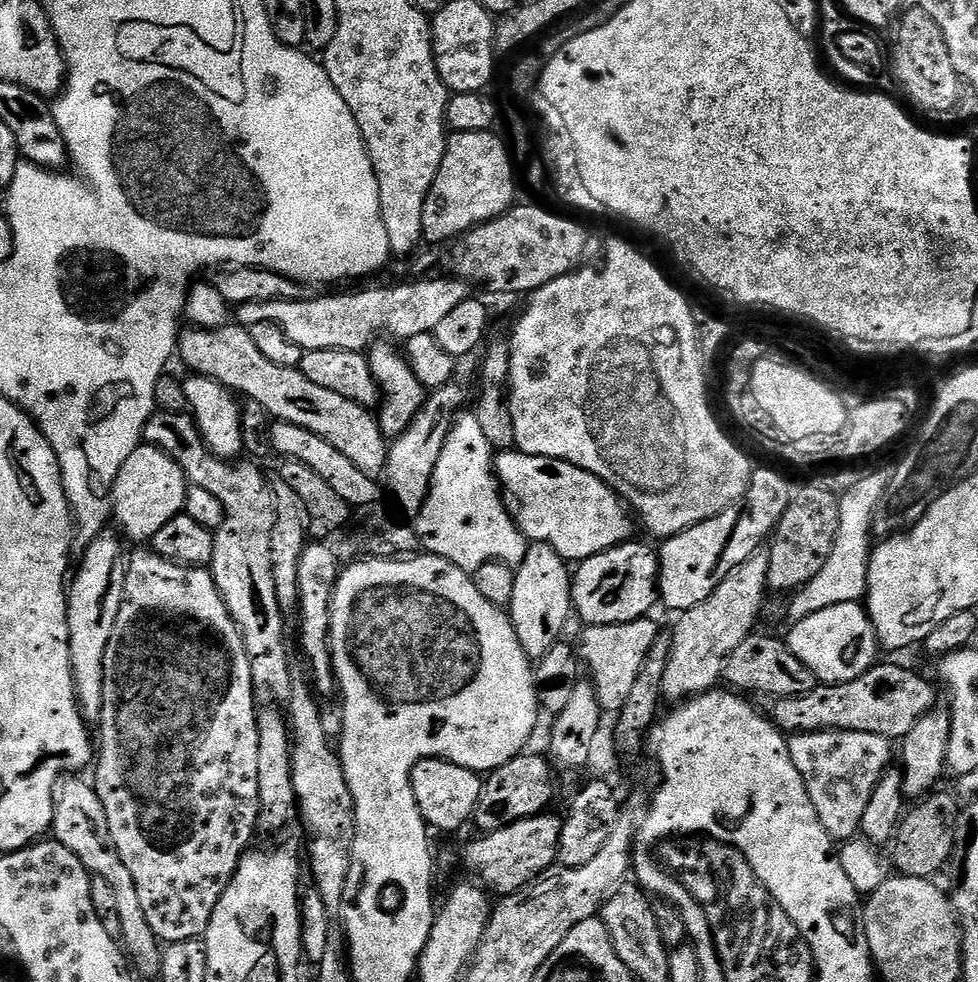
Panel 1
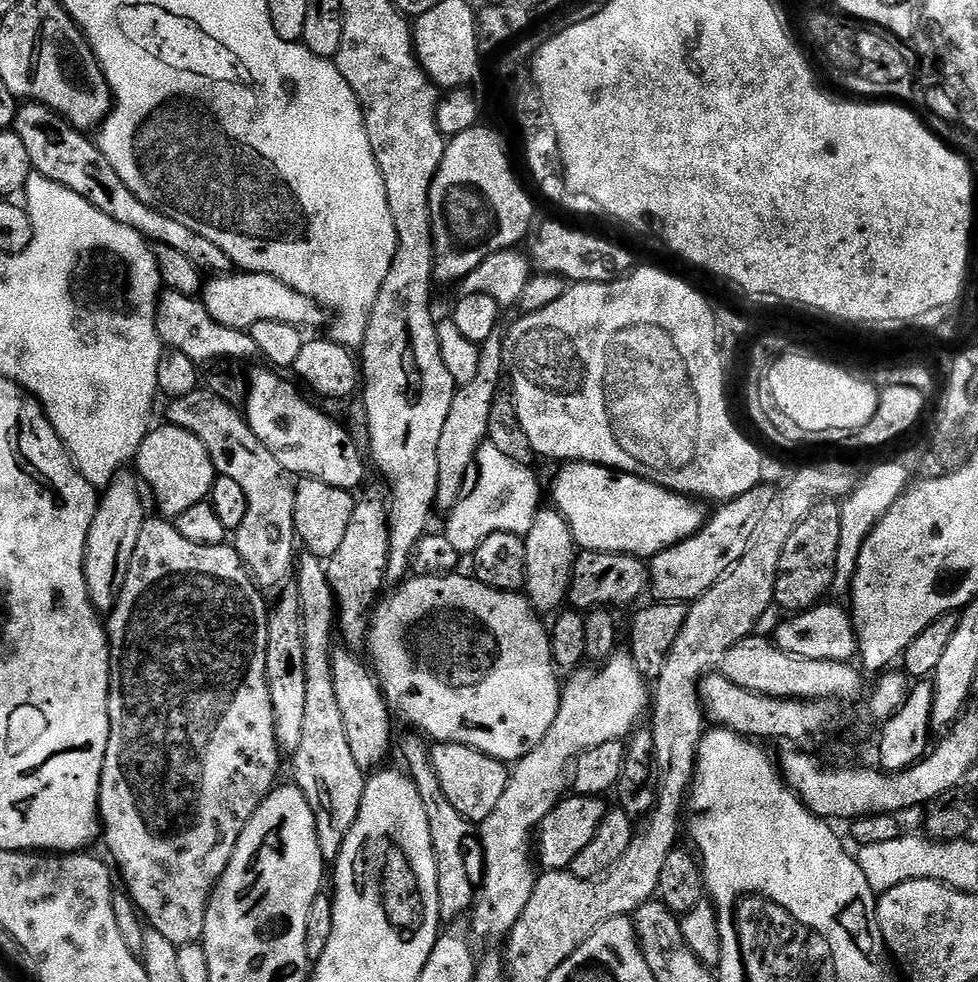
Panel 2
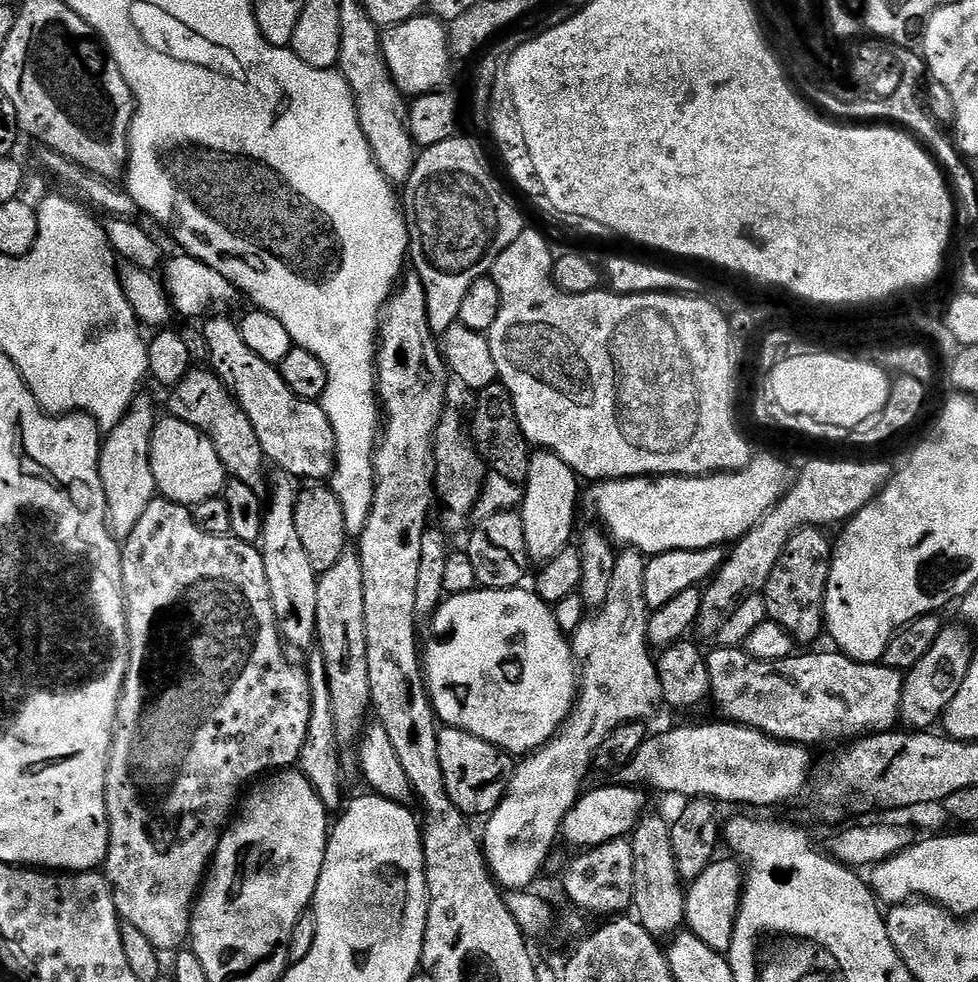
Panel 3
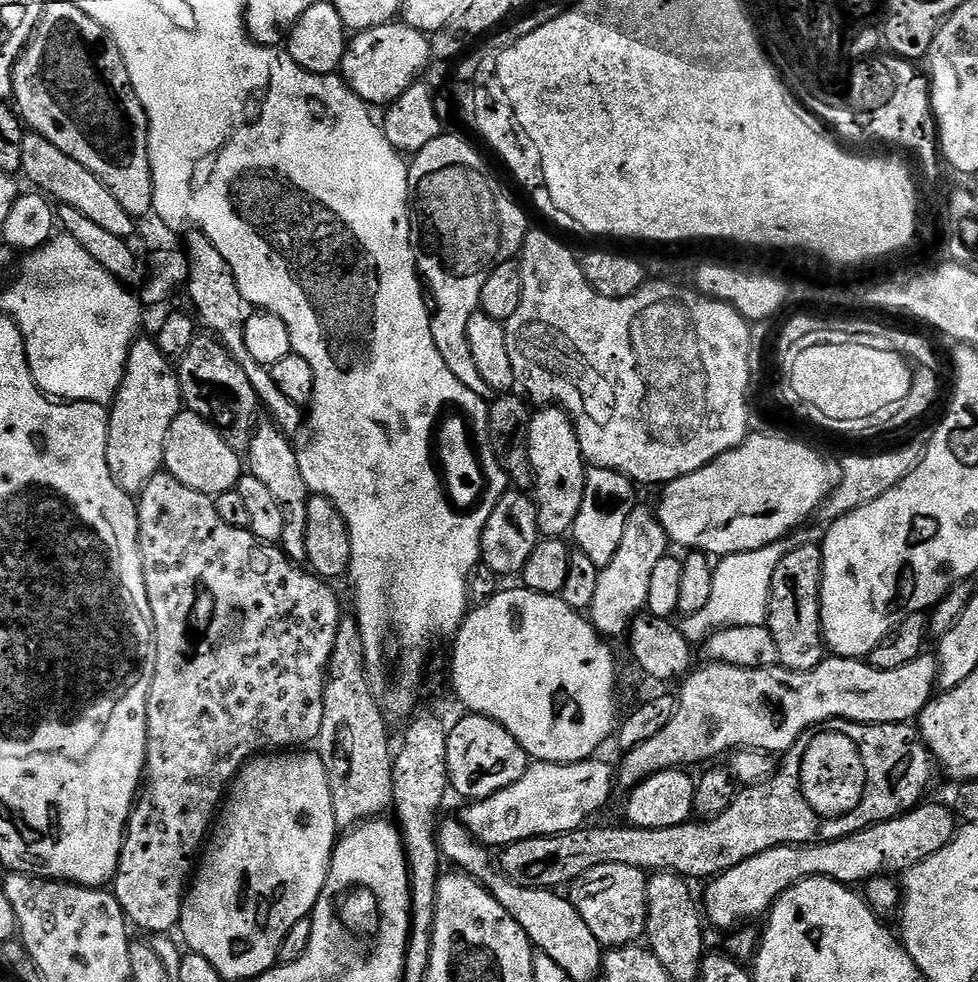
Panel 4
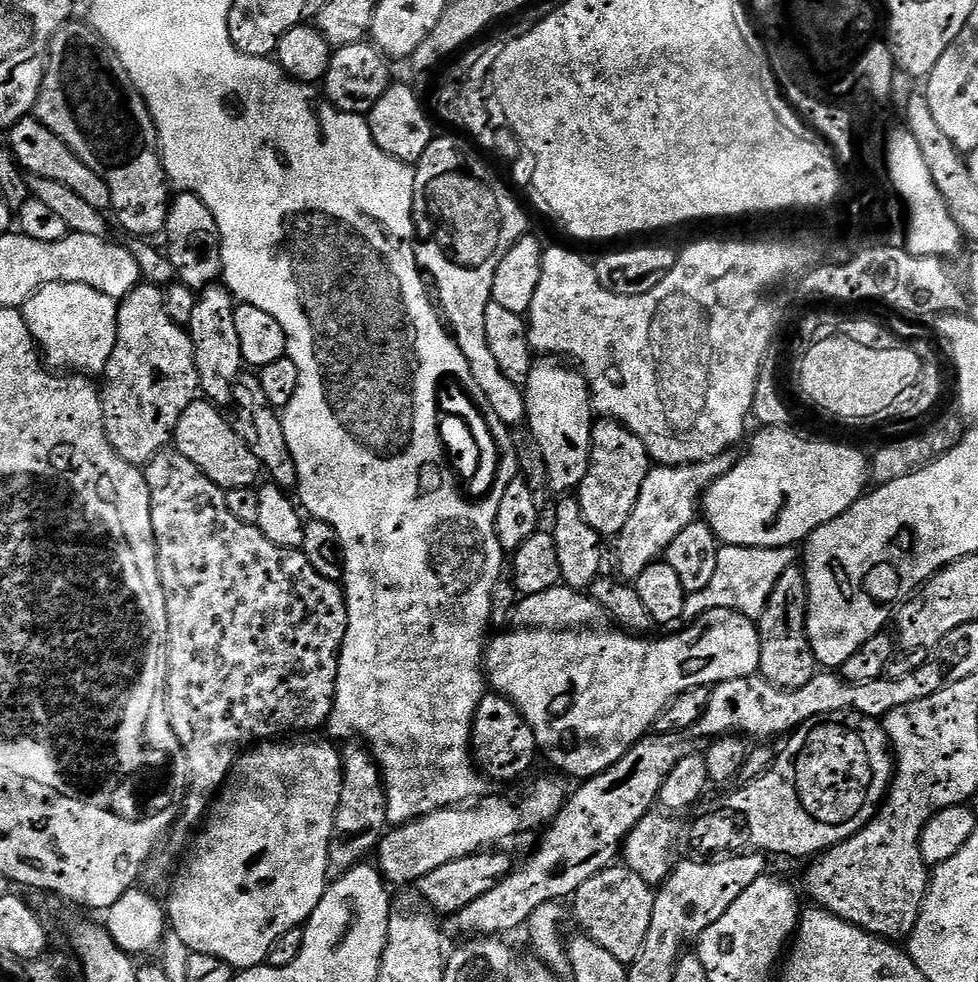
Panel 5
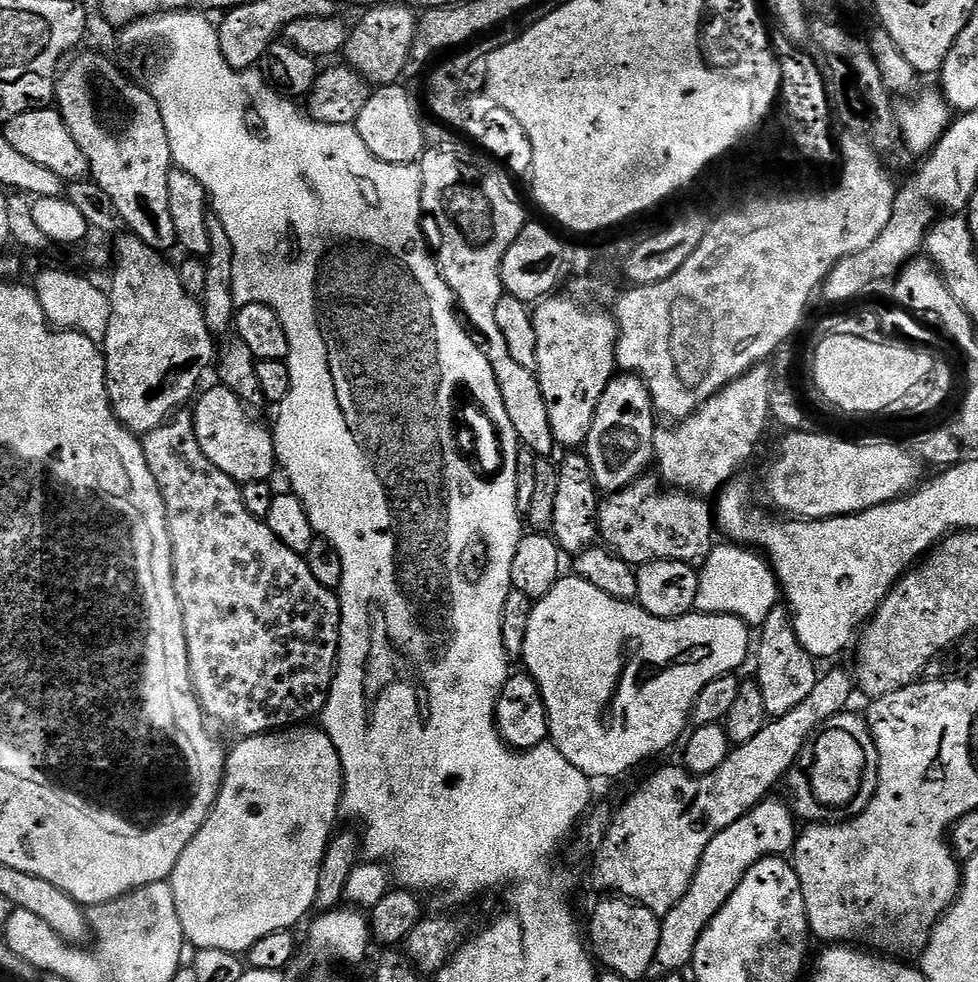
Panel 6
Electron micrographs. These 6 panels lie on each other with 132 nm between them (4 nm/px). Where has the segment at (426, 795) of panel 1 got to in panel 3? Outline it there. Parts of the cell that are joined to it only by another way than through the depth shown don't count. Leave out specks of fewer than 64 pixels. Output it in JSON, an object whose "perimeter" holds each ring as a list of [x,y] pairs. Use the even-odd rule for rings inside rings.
{"perimeter":[[[441,727],[436,737],[438,758],[442,762],[442,778],[446,778],[446,790],[454,806],[468,818],[491,816],[508,792],[514,771],[513,757],[498,746],[460,728]]]}

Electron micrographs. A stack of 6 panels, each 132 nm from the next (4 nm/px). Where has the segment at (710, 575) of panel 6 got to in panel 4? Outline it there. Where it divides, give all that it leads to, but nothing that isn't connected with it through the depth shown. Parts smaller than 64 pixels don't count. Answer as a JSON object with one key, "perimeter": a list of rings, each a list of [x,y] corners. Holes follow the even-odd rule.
{"perimeter":[[[812,522],[797,528],[792,535],[785,536],[779,544],[719,557],[712,569],[714,587],[710,590],[710,599],[706,602],[706,606],[702,606],[702,610],[698,610],[698,614],[690,614],[679,621],[680,633],[687,638],[689,644],[699,646],[703,645],[713,632],[719,632],[721,628],[767,625],[770,586],[774,582],[774,570],[778,570],[778,562],[782,562],[782,558],[790,554],[790,550],[798,550],[798,546],[823,545],[827,533],[827,527],[823,523]]]}

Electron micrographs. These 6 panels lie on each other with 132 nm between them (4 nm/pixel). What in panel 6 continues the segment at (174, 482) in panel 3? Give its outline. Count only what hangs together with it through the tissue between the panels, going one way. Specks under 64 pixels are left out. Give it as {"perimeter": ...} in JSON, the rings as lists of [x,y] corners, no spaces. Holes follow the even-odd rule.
{"perimeter":[[[205,387],[195,401],[196,408],[191,409],[194,434],[198,438],[198,446],[202,446],[202,454],[206,454],[206,458],[210,458],[210,462],[214,462],[222,474],[230,474],[230,478],[234,478],[241,486],[250,482],[271,481],[272,471],[278,468],[273,433],[269,429],[267,432],[258,421],[252,420],[248,413],[251,411],[244,401],[237,398],[230,389],[215,387]]]}

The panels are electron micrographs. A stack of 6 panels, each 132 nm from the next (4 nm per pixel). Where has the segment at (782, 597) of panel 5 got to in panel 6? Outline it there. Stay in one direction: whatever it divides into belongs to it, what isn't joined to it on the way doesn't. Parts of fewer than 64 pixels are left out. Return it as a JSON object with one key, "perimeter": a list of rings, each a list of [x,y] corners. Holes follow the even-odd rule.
{"perimeter":[[[777,606],[766,618],[766,622],[759,625],[760,645],[755,645],[754,660],[756,656],[756,673],[754,679],[757,686],[762,690],[762,702],[766,706],[769,717],[775,718],[782,714],[790,714],[794,706],[799,706],[803,700],[814,694],[814,686],[818,679],[816,672],[817,661],[798,642],[796,628],[792,624],[792,614],[787,607]]]}

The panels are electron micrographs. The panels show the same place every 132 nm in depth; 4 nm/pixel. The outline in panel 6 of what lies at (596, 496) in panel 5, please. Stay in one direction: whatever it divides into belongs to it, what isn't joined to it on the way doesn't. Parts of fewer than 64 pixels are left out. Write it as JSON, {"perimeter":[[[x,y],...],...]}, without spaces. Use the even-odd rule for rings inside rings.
{"perimeter":[[[613,375],[606,390],[602,390],[602,398],[598,398],[598,410],[594,410],[594,422],[590,422],[590,436],[582,445],[582,451],[590,462],[592,481],[601,493],[621,492],[649,471],[654,460],[654,434],[657,427],[657,413],[652,407],[648,388],[640,377]]]}

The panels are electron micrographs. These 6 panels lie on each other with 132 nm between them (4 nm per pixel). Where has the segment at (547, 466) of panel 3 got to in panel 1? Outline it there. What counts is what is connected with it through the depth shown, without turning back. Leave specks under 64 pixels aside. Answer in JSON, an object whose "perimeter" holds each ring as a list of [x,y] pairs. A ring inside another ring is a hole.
{"perimeter":[[[529,543],[526,558],[515,569],[514,598],[510,605],[512,625],[529,658],[539,662],[556,644],[561,643],[568,615],[573,615],[572,577],[569,565],[548,544]]]}

